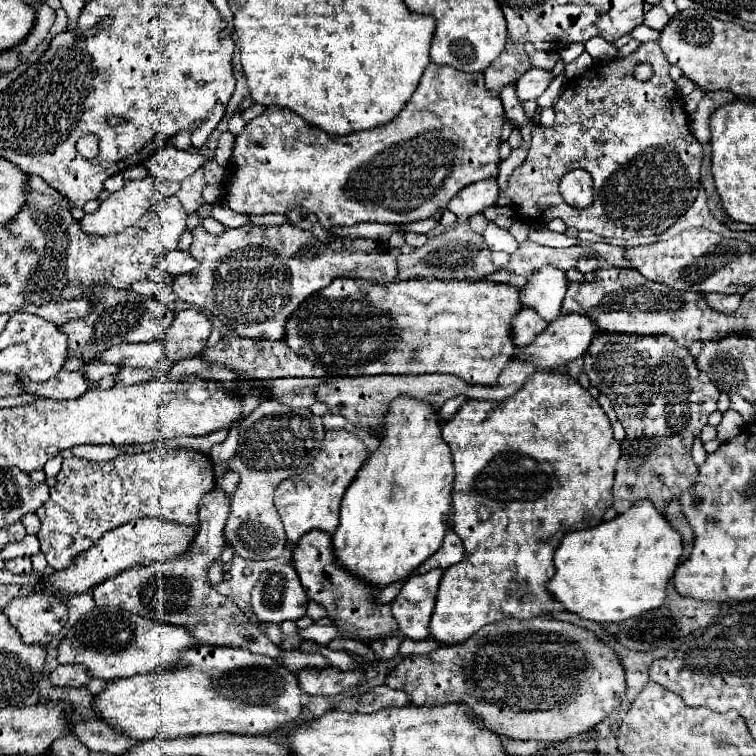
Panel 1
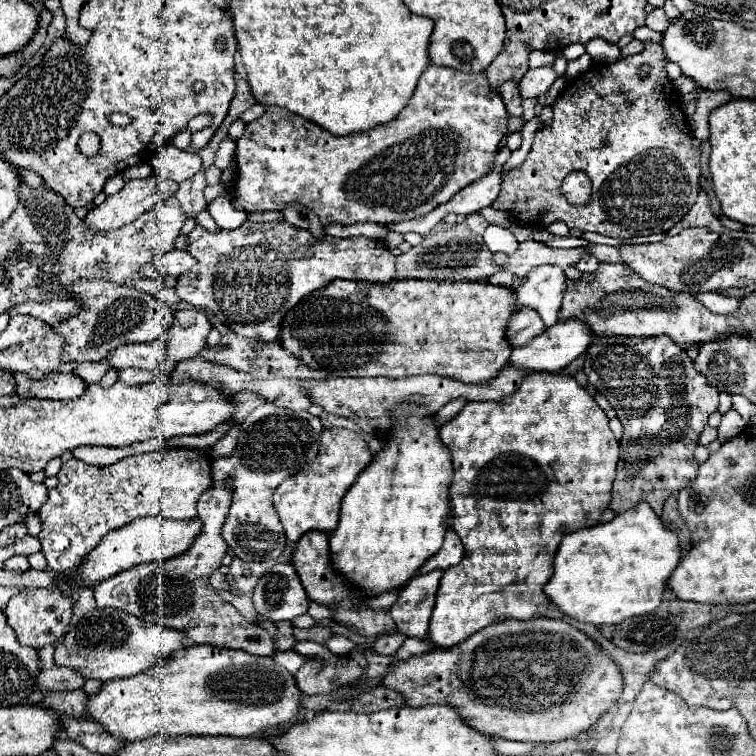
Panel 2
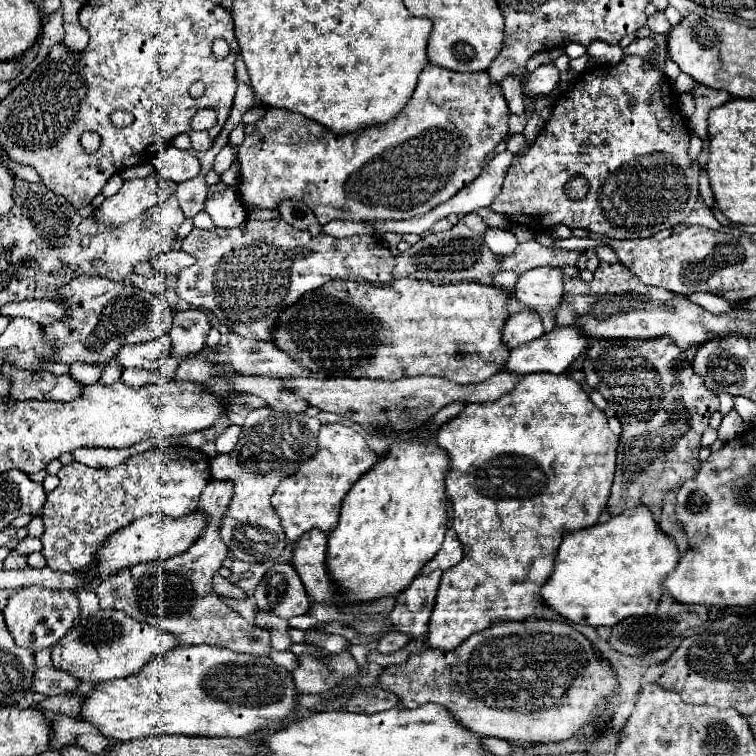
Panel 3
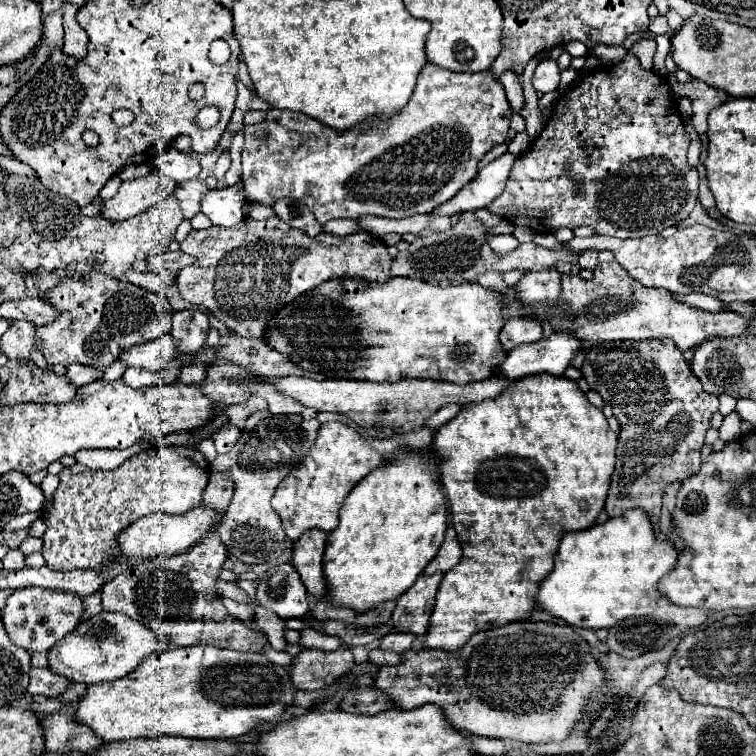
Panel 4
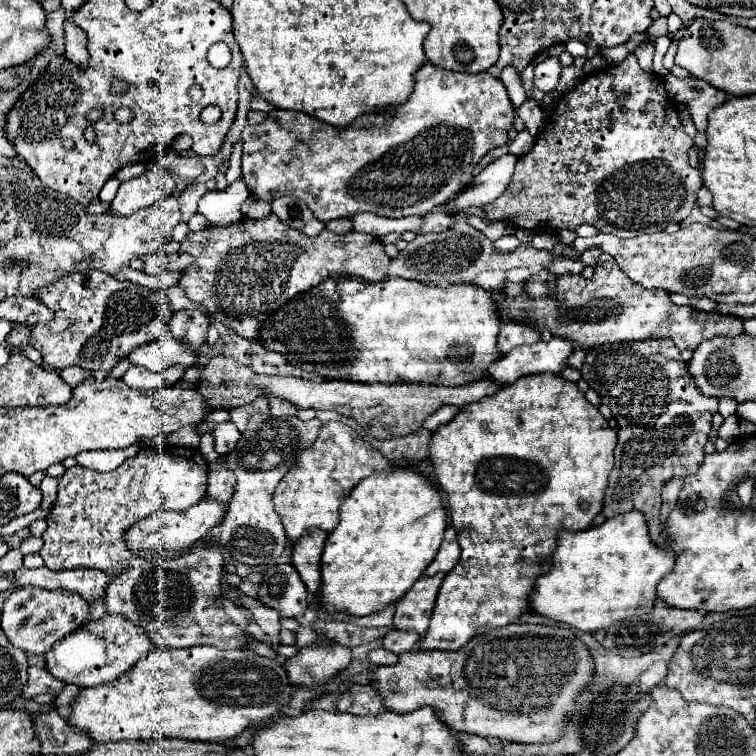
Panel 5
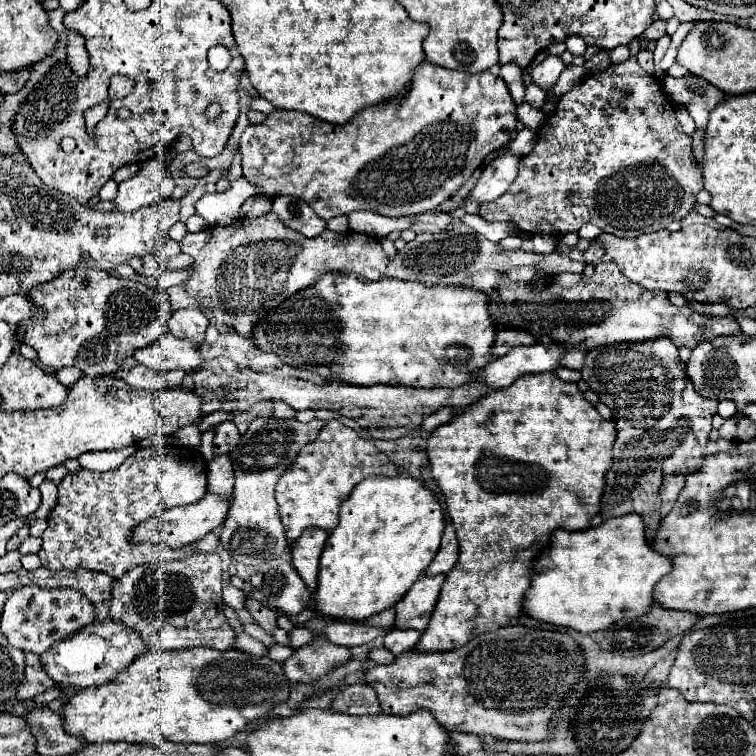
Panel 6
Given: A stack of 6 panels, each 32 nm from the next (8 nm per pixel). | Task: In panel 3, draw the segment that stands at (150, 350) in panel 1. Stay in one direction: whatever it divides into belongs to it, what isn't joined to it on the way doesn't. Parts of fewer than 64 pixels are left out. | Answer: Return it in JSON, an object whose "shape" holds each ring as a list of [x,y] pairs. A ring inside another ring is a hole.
{"shape":[[[164,334],[164,336],[144,342],[144,344],[120,348],[116,362],[124,368],[136,366],[136,368],[144,368],[144,370],[154,372],[168,360],[170,354],[172,354],[172,342],[170,342],[170,336]]]}

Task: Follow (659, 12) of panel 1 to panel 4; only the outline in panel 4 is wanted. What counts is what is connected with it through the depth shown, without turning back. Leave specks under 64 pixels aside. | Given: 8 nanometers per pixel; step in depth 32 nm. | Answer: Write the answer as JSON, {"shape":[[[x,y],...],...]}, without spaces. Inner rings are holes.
{"shape":[[[656,16],[656,18],[650,22],[648,32],[654,34],[654,36],[658,36],[658,34],[668,34],[670,28],[668,28],[668,22],[666,22],[666,16]]]}

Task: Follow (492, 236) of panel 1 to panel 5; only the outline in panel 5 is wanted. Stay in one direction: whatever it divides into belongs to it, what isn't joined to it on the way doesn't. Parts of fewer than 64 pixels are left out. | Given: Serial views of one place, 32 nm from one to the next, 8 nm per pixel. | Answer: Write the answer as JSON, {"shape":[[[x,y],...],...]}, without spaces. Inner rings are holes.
{"shape":[[[504,236],[500,240],[494,242],[494,246],[500,250],[500,252],[510,252],[510,250],[516,250],[520,246],[520,240],[516,236]]]}

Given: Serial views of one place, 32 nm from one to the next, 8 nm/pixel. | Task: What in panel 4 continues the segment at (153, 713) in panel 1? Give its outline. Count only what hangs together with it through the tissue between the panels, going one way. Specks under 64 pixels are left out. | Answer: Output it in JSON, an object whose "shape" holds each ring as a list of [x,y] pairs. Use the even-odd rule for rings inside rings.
{"shape":[[[212,646],[192,648],[164,648],[164,652],[152,652],[136,672],[118,678],[114,682],[102,682],[90,686],[76,704],[74,722],[88,724],[102,742],[130,740],[130,738],[160,738],[160,736],[184,736],[198,740],[232,740],[256,726],[276,724],[286,716],[286,708],[294,698],[294,684],[288,670],[270,662],[264,654],[222,650]]]}

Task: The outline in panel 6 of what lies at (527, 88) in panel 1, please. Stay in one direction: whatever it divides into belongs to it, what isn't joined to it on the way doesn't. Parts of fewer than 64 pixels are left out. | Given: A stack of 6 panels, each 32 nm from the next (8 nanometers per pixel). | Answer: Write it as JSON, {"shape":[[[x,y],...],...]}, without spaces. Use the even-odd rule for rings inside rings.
{"shape":[[[548,56],[542,64],[538,64],[532,70],[532,80],[540,86],[540,88],[550,88],[552,84],[556,84],[560,72],[566,68],[566,64],[562,62],[560,56]]]}

